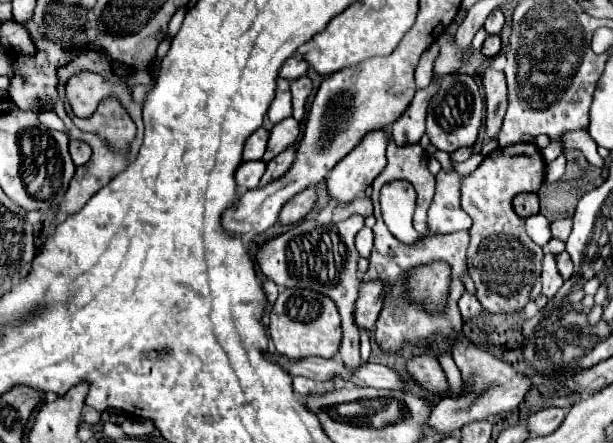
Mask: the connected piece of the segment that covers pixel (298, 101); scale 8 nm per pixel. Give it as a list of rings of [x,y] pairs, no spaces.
[[[304,75],[304,77],[296,79],[296,81],[292,81],[290,89],[292,89],[292,109],[294,109],[292,117],[296,121],[302,121],[302,117],[306,113],[306,101],[308,101],[308,97],[312,93],[312,81]]]

